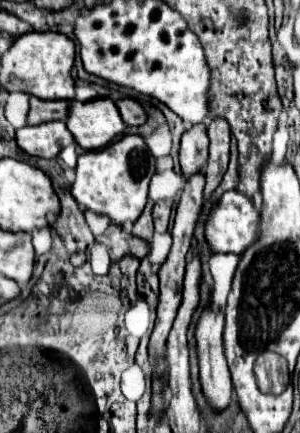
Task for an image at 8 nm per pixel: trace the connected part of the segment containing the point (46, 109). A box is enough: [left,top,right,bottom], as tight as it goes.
[28,96,68,126]

